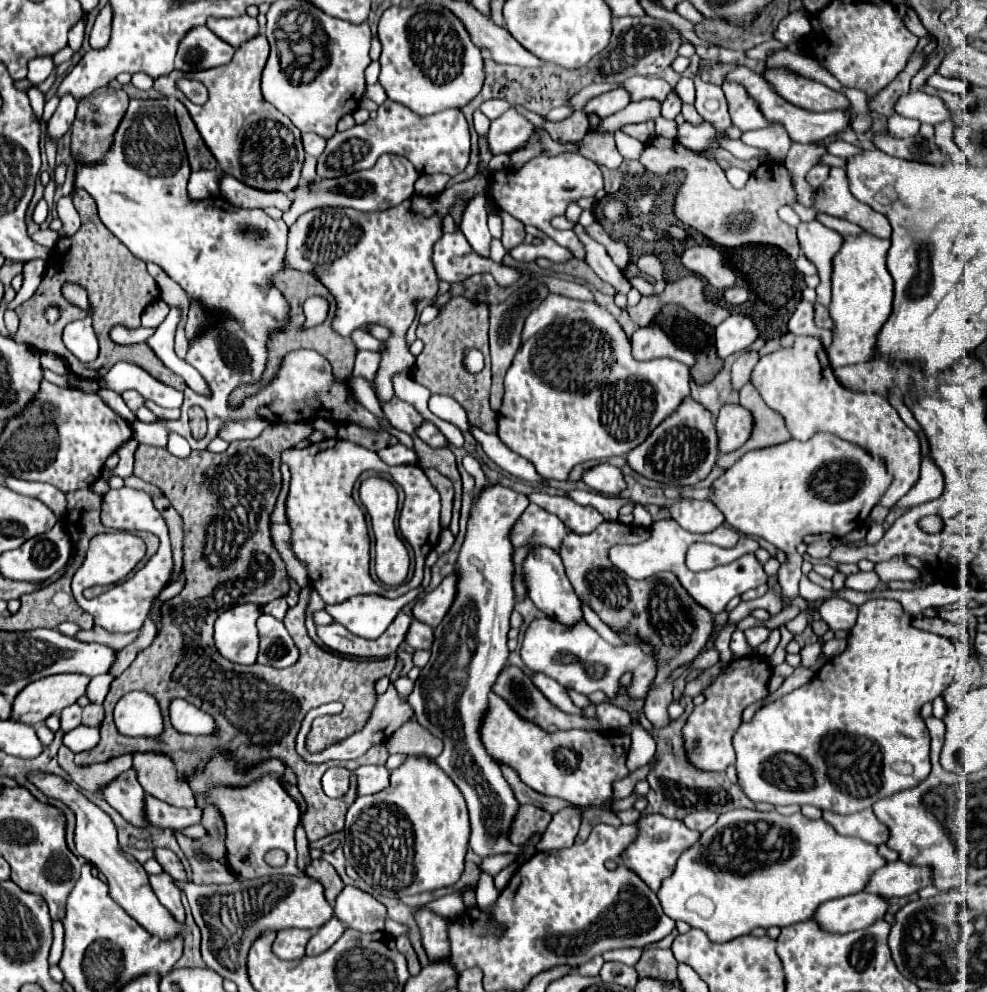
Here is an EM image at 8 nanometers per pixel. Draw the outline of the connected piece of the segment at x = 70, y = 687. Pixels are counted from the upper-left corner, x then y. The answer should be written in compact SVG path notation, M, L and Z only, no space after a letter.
M55 674L31 682L13 700L11 720L35 726L45 722L51 714L59 714L63 708L75 704L85 694L89 678L83 674Z

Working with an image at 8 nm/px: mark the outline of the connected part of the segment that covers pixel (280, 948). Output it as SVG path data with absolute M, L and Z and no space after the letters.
M289 928L281 930L273 942L273 954L281 960L299 960L305 954L305 944L311 938L311 930Z

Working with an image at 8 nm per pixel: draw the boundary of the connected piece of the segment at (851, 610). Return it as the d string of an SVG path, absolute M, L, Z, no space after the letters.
M829 598L819 606L819 614L831 630L851 630L857 618L857 606L841 598Z

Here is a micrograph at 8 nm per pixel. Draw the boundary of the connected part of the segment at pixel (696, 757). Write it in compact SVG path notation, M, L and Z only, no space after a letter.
M751 654L731 660L727 668L723 668L709 686L705 686L705 690L701 692L705 696L705 702L701 704L701 708L693 708L683 726L685 754L689 762L697 766L697 770L725 772L729 766L735 764L735 750L731 746L731 738L741 724L743 710L755 700L761 700L769 694L769 678L771 666L767 658L761 654Z

